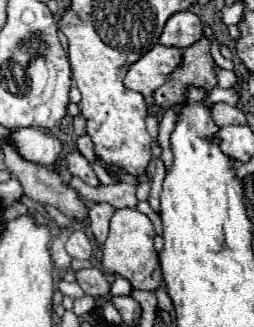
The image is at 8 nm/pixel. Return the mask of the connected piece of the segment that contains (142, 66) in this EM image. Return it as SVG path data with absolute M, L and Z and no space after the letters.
M155 45L149 53L145 53L137 63L133 63L125 75L125 87L131 91L149 97L169 79L169 75L181 63L183 51L179 47Z

